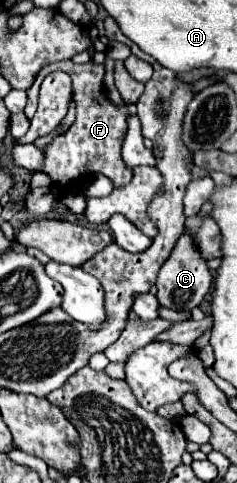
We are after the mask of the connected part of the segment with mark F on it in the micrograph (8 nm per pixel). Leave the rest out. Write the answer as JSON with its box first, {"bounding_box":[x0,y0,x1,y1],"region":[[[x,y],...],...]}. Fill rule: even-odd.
{"bounding_box":[25,61,133,189],"region":[[[57,61],[53,65],[47,65],[37,75],[37,79],[31,87],[33,91],[31,93],[27,91],[27,107],[25,107],[27,119],[33,119],[37,105],[31,105],[31,103],[37,103],[37,89],[39,89],[43,77],[53,69],[61,69],[61,71],[71,75],[73,103],[77,109],[77,119],[65,135],[59,135],[57,139],[53,139],[45,147],[45,163],[41,165],[41,171],[47,173],[51,177],[53,185],[57,185],[59,189],[67,189],[71,183],[75,183],[79,179],[89,179],[95,173],[109,177],[113,181],[115,189],[125,187],[133,177],[133,169],[127,167],[123,157],[121,157],[121,147],[123,147],[123,139],[125,139],[125,131],[127,131],[129,111],[125,105],[119,109],[117,105],[113,105],[107,99],[105,87],[103,87],[103,75],[105,75],[103,65],[97,65],[93,61],[83,63],[83,65],[77,65],[73,61]]]}

